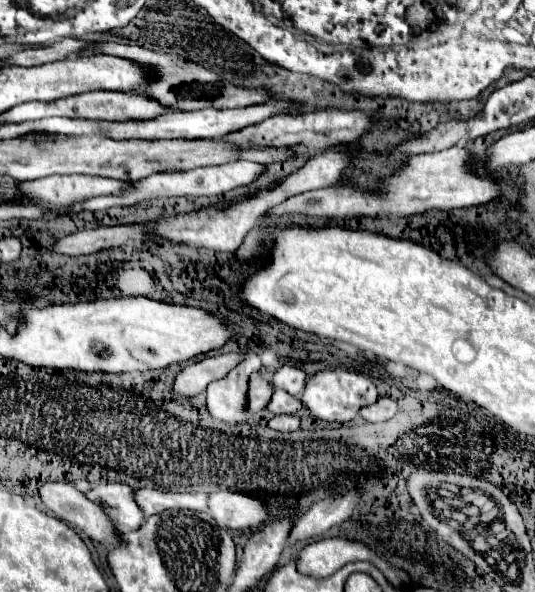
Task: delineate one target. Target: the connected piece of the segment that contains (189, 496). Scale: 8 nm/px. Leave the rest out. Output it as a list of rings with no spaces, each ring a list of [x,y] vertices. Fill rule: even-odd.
[[[142,487],[136,491],[136,501],[146,515],[156,515],[166,509],[192,509],[208,511],[208,495],[196,495],[196,487],[191,491],[168,491],[168,489],[148,489]]]

